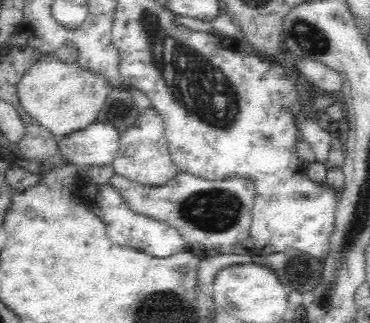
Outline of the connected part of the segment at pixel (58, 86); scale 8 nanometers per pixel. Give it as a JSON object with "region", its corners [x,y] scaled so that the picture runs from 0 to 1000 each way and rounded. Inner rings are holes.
{"region":[[[127,173],[70,217],[51,257],[46,288],[62,334],[157,433],[262,375],[281,316],[311,272],[295,238],[268,220],[224,207],[208,192],[159,192]]]}

